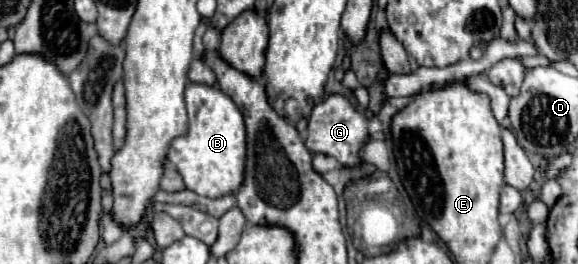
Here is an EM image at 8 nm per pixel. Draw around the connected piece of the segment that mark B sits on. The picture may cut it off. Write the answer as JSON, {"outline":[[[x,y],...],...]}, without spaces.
{"outline":[[[195,82],[187,84],[185,102],[189,106],[189,132],[171,142],[167,160],[183,176],[183,182],[189,190],[209,198],[235,194],[245,178],[247,152],[247,132],[241,110],[217,86]]]}

